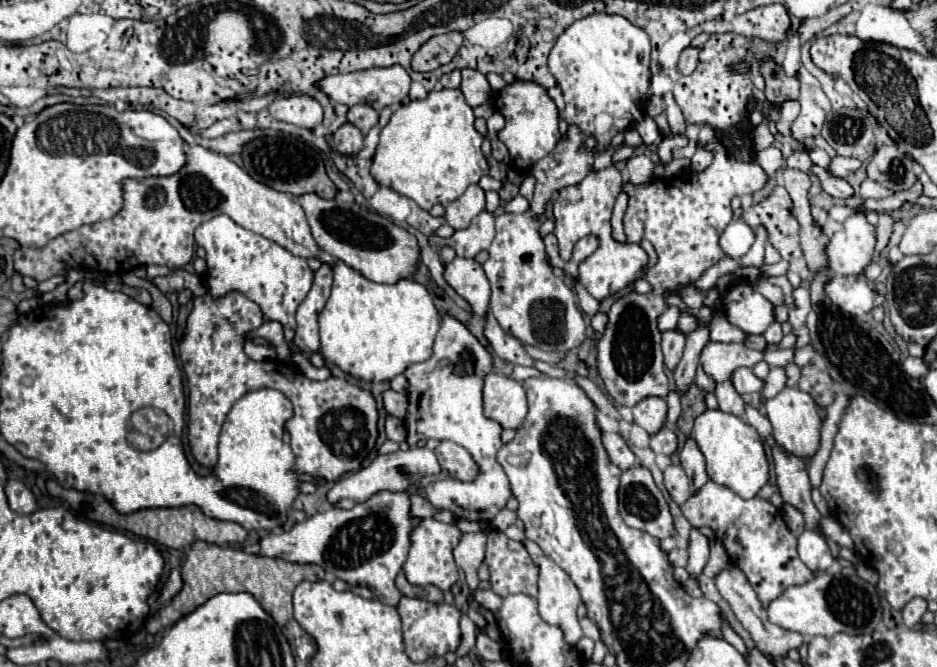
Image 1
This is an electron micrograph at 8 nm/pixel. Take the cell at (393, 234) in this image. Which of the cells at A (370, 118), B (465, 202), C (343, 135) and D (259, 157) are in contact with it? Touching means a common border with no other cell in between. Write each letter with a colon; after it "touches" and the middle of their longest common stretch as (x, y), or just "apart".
A: apart
B: apart
C: apart
D: touches (316, 194)

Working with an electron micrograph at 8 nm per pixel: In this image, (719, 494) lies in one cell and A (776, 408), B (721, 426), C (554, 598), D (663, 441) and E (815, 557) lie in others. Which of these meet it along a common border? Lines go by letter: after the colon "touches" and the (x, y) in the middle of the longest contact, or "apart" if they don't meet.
A: apart
B: touches (732, 490)
C: apart
D: apart
E: touches (801, 559)

